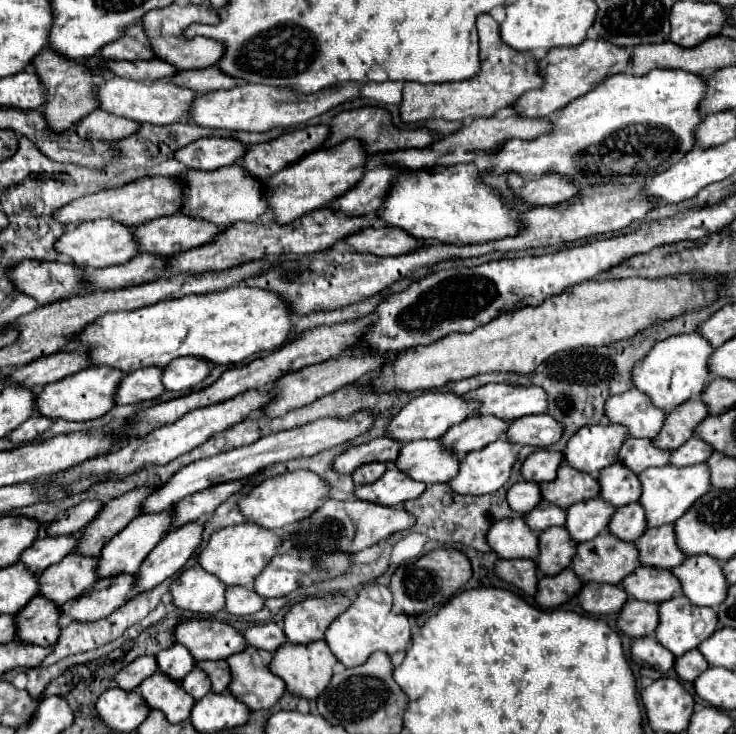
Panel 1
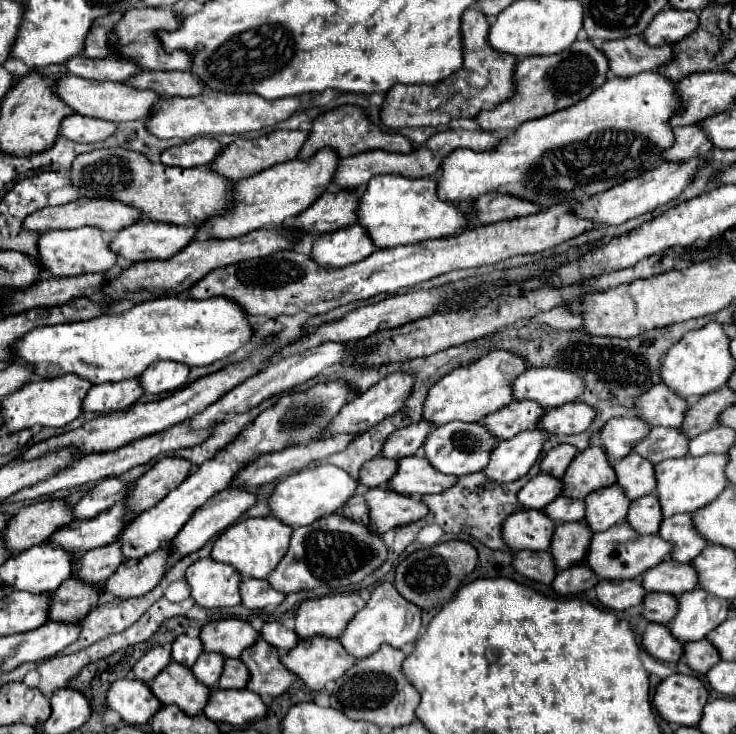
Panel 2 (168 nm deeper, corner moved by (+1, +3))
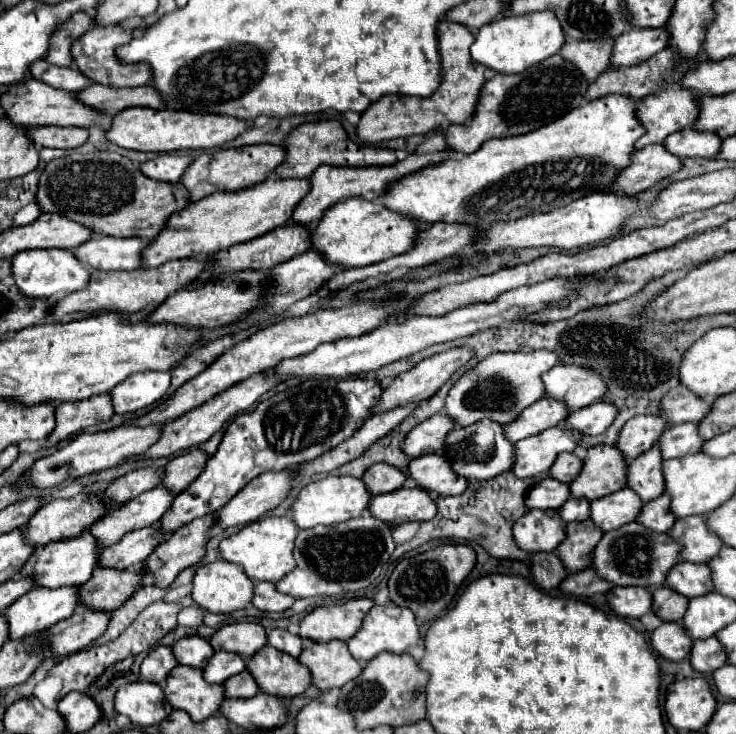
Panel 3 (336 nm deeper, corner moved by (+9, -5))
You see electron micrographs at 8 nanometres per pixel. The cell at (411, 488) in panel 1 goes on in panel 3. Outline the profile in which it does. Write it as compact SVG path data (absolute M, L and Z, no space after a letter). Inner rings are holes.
M423 455L417 459L411 459L407 477L415 479L417 487L429 491L431 495L461 495L467 487L467 479L461 479L453 475L449 461L443 455Z

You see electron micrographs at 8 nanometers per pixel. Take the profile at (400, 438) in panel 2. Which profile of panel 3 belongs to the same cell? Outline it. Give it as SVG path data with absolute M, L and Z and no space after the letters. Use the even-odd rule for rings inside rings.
M437 413L423 423L415 425L403 441L403 453L407 457L421 457L427 453L437 453L443 447L443 439L453 429L455 423L445 413Z

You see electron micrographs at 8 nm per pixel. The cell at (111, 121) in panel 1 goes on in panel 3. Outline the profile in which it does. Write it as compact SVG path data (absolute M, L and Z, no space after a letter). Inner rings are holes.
M31 127L31 139L41 147L75 149L89 139L89 131L81 127Z

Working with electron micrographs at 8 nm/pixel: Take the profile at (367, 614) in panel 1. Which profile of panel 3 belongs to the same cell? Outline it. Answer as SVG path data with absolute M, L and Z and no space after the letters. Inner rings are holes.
M385 603L385 605L375 605L361 623L361 629L347 641L347 647L351 655L367 663L381 651L391 651L391 653L403 653L409 645L415 645L419 641L419 627L415 623L415 615L407 607L399 607L395 603Z

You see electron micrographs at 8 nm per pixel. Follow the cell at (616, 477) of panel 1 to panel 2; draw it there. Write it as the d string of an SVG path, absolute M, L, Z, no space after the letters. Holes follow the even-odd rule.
M629 453L627 457L613 463L617 473L617 483L625 487L625 495L629 499L639 499L655 491L657 481L653 475L653 463L643 459L637 453Z

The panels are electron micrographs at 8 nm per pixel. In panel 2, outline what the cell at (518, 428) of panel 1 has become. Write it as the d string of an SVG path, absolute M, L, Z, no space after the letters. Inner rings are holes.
M575 401L575 403L567 403L563 407L557 409L549 409L539 427L545 429L549 435L571 435L571 433L583 433L589 429L589 425L595 419L593 407Z

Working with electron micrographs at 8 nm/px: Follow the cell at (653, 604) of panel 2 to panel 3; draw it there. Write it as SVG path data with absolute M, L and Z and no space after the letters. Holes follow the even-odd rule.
M659 587L653 593L653 613L661 617L665 623L677 623L683 619L687 607L687 599L669 591L667 587Z

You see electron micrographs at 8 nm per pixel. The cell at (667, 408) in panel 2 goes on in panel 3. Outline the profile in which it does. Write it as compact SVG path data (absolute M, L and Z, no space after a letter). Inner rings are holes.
M677 385L675 389L671 389L659 403L659 415L667 421L667 425L679 425L679 423L699 423L699 419L705 417L705 413L709 411L709 401L705 399L697 399L697 395L693 395L687 387Z

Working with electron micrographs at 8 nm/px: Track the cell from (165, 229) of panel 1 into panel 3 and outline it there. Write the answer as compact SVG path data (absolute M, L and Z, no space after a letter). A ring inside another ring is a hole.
M99 235L91 237L87 243L73 249L77 259L87 263L91 269L103 269L103 271L133 271L143 267L143 249L147 247L147 241L139 237L109 237Z

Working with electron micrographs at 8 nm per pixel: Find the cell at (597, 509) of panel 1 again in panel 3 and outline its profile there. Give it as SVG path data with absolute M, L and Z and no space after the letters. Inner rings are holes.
M629 487L613 493L613 495L605 495L601 499L595 499L591 503L591 521L603 531L613 531L625 523L635 521L639 509L641 509L641 499L639 495L635 495Z

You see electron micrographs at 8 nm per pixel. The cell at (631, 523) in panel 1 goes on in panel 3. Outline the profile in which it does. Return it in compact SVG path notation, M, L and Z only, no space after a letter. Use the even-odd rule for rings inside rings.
M661 495L649 503L645 503L637 515L637 523L643 527L657 531L657 533L667 533L669 527L673 527L675 517L669 511L669 497Z

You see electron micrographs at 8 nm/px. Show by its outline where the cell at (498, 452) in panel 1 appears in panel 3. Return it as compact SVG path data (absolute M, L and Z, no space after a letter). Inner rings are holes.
M551 427L529 439L515 443L515 463L511 473L519 479L541 475L551 467L555 457L563 451L573 451L579 443L579 433L565 427Z

